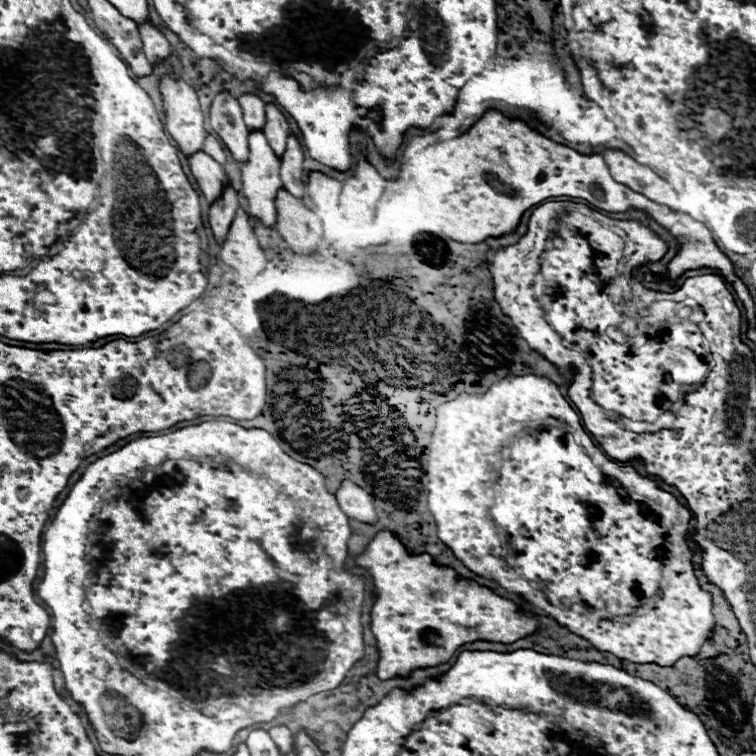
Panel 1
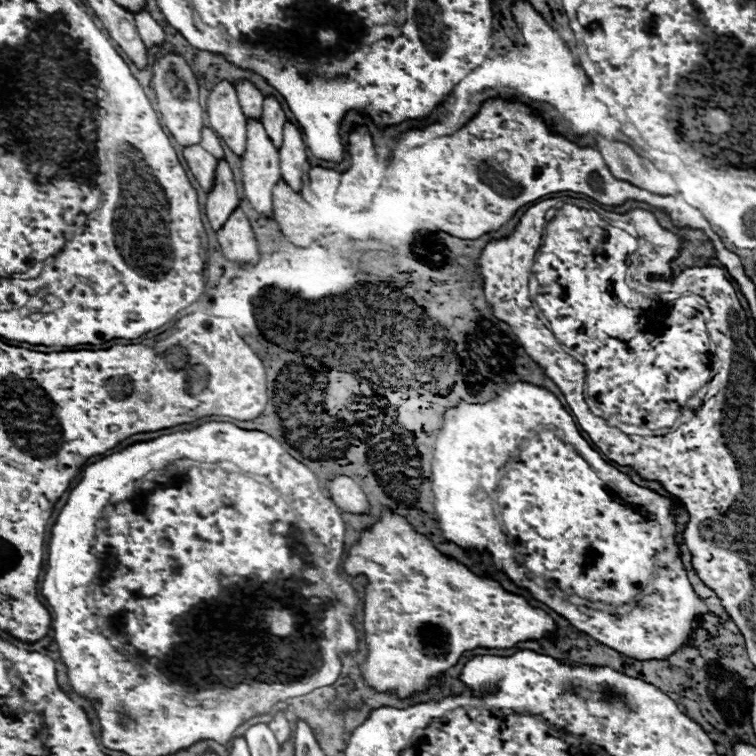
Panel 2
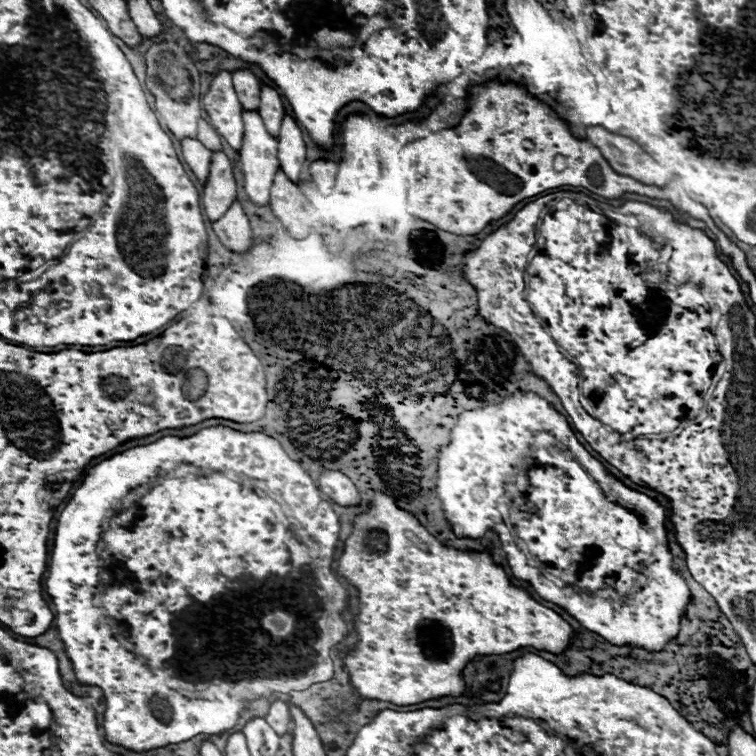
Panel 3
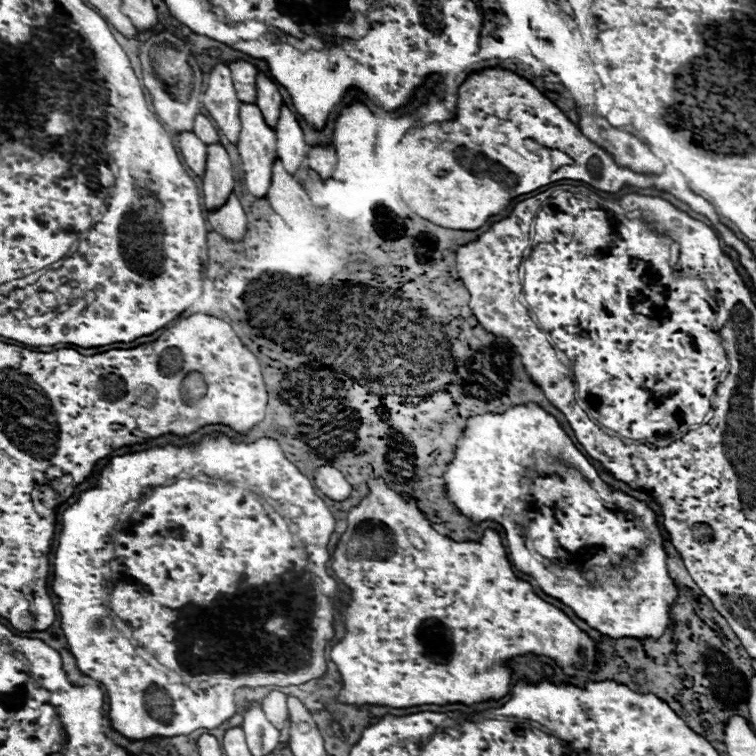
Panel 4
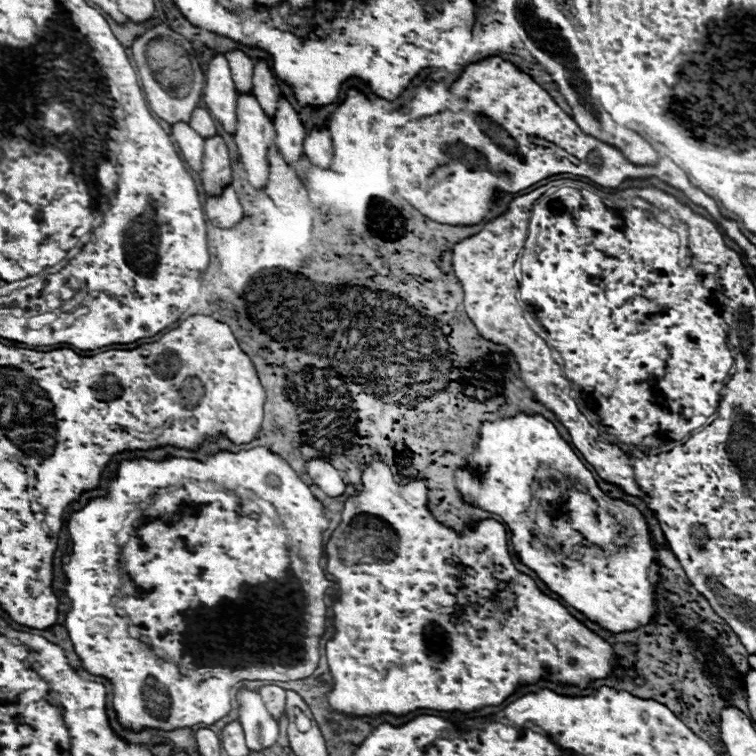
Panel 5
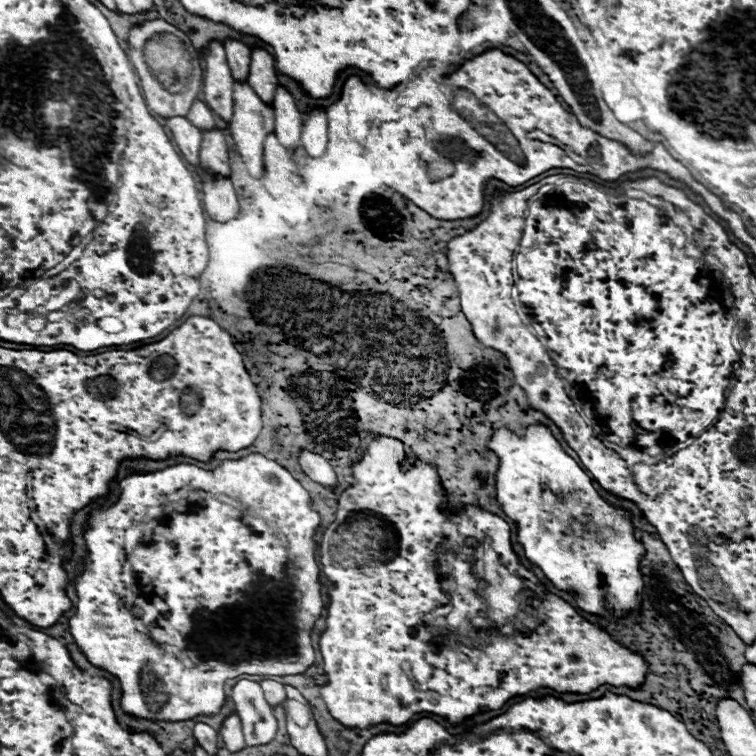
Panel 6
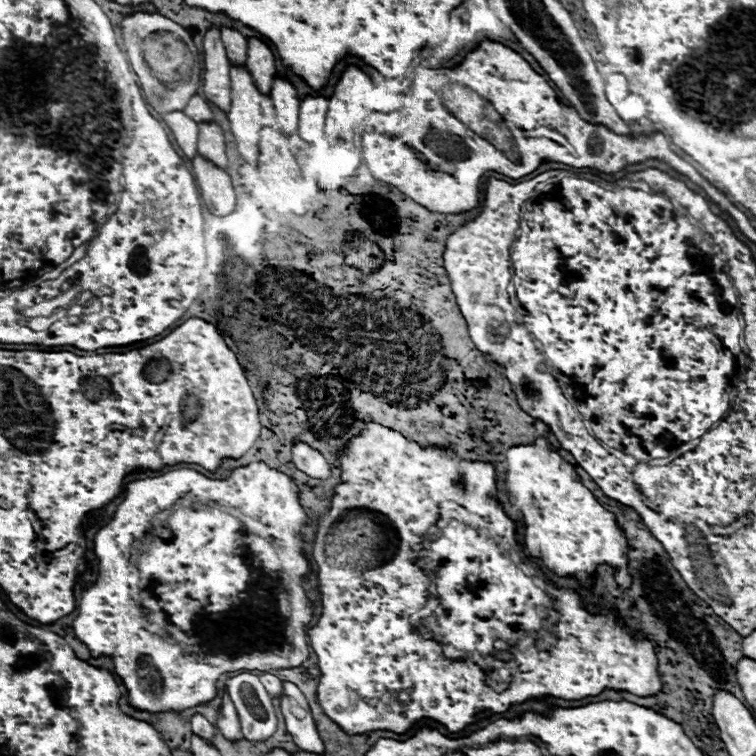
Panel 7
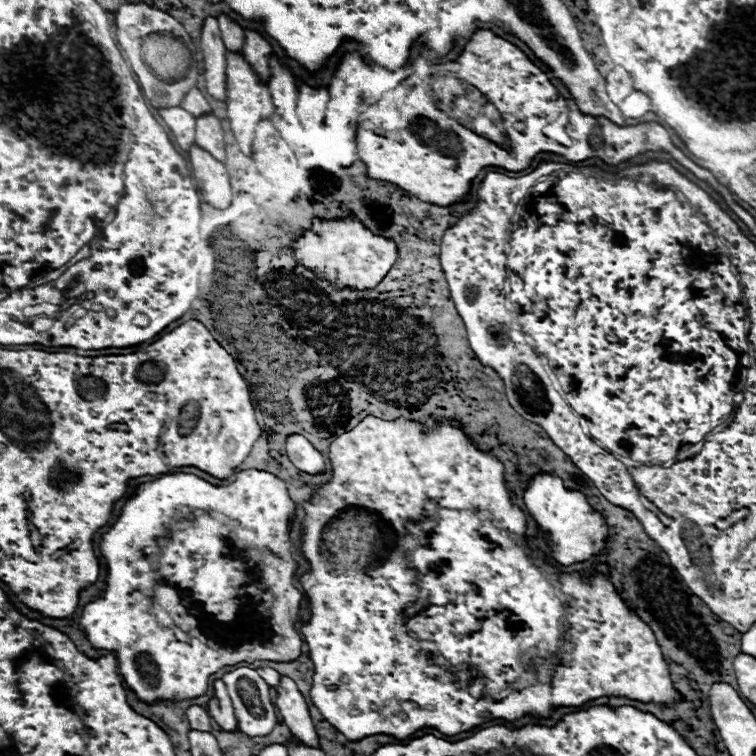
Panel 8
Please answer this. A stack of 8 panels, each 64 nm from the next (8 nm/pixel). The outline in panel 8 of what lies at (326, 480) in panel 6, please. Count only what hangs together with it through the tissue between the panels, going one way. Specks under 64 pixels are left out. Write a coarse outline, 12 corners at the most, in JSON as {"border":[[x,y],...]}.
{"border":[[300,434],[286,440],[292,464],[306,474],[326,470],[324,456]]}

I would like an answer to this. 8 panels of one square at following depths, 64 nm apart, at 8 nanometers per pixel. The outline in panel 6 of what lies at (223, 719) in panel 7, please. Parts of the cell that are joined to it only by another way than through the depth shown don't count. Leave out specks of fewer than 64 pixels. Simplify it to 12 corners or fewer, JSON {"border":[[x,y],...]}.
{"border":[[236,714],[224,720],[220,738],[230,752],[242,752],[246,742]]}

